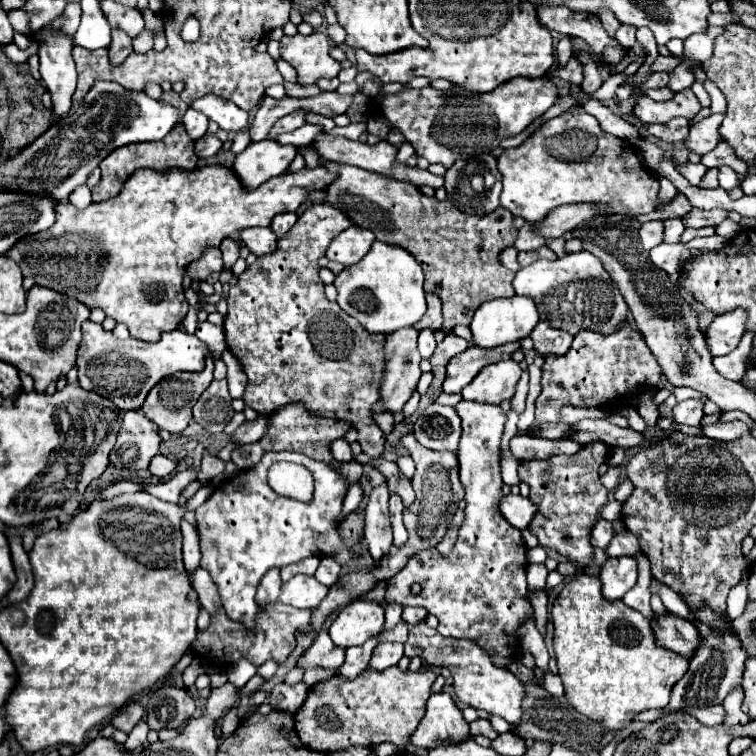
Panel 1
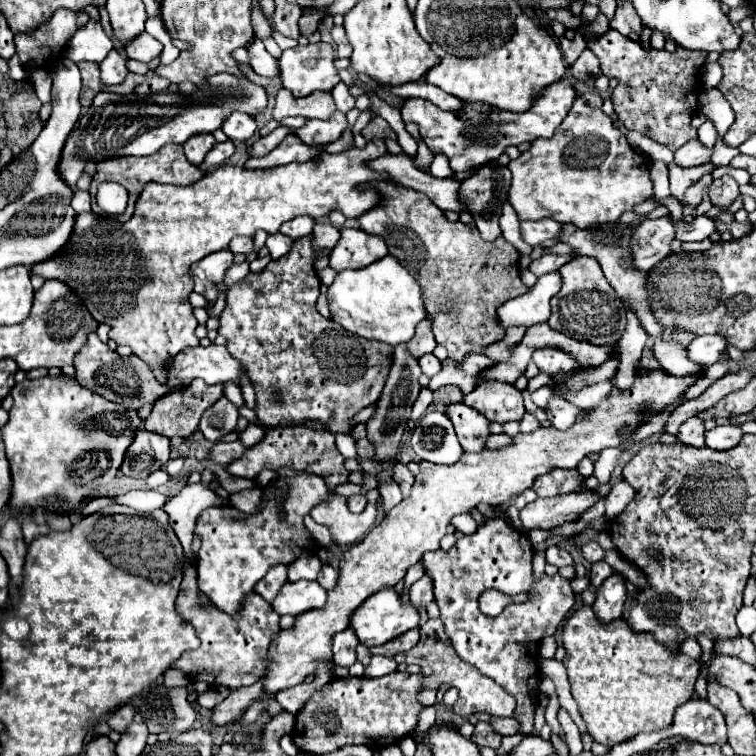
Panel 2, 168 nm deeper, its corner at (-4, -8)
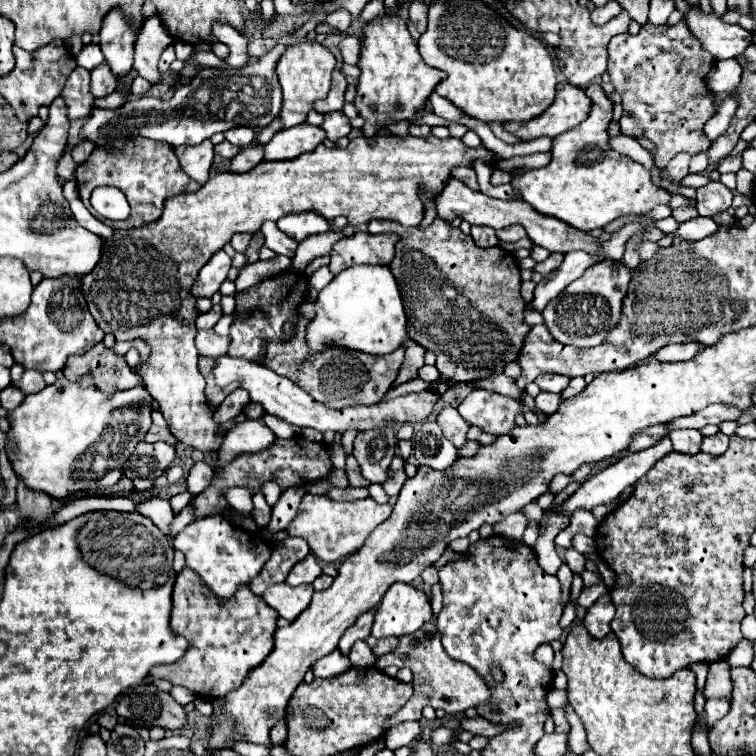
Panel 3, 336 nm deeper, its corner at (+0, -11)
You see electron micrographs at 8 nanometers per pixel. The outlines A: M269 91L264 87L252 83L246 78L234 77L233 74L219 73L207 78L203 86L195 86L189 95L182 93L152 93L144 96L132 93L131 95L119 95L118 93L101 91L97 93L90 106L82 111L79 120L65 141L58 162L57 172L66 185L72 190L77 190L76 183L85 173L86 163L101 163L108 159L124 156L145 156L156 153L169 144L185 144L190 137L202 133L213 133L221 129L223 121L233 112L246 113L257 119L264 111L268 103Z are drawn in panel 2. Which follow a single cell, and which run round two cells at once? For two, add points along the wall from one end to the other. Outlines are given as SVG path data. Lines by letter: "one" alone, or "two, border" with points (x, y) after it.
A: one

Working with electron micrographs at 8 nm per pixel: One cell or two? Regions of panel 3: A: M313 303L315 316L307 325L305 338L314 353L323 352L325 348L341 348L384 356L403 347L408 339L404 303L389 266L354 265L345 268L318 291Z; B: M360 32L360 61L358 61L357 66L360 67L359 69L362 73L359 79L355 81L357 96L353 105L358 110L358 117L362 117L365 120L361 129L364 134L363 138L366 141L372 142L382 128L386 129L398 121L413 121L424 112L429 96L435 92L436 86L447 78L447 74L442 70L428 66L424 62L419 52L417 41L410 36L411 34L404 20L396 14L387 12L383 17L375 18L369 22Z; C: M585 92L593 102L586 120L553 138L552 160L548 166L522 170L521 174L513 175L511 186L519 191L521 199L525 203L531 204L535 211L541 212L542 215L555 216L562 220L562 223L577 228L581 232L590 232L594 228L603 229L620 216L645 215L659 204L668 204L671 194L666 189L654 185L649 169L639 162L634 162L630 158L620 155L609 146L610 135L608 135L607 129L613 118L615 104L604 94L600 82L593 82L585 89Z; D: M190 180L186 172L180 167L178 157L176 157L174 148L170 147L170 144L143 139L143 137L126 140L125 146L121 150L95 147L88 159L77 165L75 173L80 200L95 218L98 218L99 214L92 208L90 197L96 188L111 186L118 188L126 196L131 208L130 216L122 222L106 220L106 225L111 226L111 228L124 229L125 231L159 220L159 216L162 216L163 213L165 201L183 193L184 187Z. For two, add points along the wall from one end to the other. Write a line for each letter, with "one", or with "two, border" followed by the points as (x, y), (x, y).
A: one
B: one
C: one
D: one

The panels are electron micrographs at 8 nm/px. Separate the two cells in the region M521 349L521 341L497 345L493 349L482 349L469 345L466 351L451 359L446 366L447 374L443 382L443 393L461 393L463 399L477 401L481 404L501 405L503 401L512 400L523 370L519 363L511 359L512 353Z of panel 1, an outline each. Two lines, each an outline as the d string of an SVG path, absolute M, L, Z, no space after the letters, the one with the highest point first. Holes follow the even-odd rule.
M521 341L497 345L493 349L482 349L469 345L466 351L459 353L446 366L447 374L443 382L443 393L461 393L464 386L473 381L483 368L498 363L498 361L511 359L512 353L517 349L521 349Z
M513 359L487 365L473 381L464 386L462 397L481 404L499 406L503 401L512 400L522 373L519 363Z

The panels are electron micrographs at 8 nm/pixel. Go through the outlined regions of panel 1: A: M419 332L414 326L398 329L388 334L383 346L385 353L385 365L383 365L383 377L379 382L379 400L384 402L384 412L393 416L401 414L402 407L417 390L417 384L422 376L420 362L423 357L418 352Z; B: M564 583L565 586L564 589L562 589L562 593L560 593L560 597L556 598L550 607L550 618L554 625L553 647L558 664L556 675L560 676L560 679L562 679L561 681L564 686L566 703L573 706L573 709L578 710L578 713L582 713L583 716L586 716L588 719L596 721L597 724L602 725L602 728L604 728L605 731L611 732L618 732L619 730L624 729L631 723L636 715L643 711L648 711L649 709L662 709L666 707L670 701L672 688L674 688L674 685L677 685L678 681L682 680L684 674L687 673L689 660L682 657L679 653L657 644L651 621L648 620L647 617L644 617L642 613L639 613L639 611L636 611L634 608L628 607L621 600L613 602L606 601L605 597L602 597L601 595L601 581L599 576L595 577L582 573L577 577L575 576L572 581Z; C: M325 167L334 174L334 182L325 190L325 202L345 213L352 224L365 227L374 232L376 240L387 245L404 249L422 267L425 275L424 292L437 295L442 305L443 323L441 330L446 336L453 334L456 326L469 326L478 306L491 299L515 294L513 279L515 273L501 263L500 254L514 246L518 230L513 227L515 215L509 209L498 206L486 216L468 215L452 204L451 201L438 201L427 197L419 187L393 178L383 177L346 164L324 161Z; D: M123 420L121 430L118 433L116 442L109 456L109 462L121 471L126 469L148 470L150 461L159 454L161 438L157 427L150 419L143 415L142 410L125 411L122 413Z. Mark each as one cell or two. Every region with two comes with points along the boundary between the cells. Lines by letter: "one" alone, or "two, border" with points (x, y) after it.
A: one
B: one
C: one
D: one

